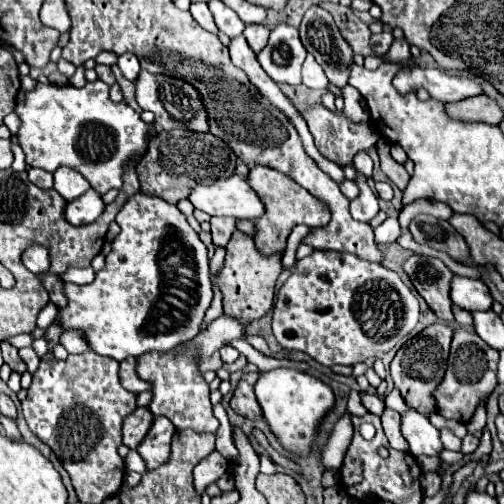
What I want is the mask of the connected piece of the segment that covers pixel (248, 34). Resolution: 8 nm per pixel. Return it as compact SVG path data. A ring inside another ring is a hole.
M246 25L244 37L246 37L246 41L248 41L248 45L252 47L254 53L260 53L260 51L266 47L266 43L268 43L268 33L270 33L270 31L268 31L264 25Z

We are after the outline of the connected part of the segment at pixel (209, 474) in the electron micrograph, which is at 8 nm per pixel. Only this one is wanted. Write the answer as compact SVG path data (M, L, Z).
M212 451L194 469L194 487L196 487L196 491L202 493L210 483L218 481L222 477L222 473L226 473L226 471L228 471L228 461L224 459L224 463L222 463L222 455L218 451Z

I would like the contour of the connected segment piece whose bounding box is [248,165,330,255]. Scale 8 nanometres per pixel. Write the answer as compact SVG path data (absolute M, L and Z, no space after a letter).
M254 165L248 173L248 185L256 191L256 195L260 195L260 201L266 207L262 219L252 219L256 247L260 251L264 251L266 255L272 255L286 247L286 239L294 225L304 223L308 227L324 227L330 221L330 209L326 203L316 201L316 197L310 195L304 187L296 185L296 181L292 177L288 177L276 169L270 169L264 165Z

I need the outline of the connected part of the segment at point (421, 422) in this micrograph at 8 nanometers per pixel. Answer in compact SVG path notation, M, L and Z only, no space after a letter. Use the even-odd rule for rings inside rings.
M392 389L386 395L386 407L400 413L400 417L402 417L402 435L410 445L410 455L414 455L414 457L420 457L420 455L438 457L438 453L442 451L440 433L428 421L426 415L422 415L420 411L414 411L404 401L404 397L400 395L398 389Z

